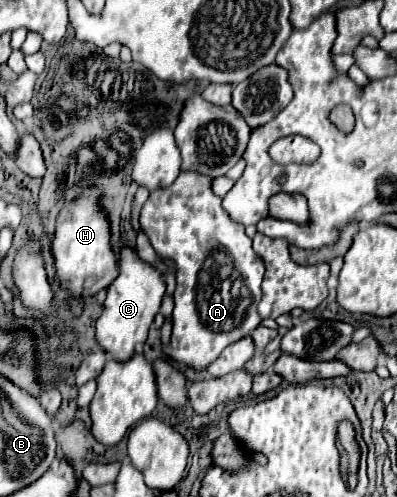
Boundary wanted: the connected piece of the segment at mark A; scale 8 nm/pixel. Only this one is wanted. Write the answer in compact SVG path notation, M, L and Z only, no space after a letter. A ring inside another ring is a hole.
M181 172L169 188L157 188L149 194L141 208L141 228L151 240L153 248L177 264L177 290L173 310L173 336L171 344L163 346L171 360L185 362L195 370L209 366L229 344L249 336L261 322L257 314L257 302L261 298L263 282L263 260L253 252L251 238L245 234L245 226L233 222L229 212L223 208L223 198L211 188L213 178L201 176L199 172Z

